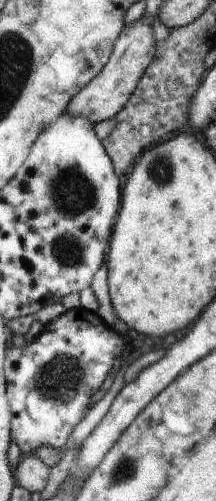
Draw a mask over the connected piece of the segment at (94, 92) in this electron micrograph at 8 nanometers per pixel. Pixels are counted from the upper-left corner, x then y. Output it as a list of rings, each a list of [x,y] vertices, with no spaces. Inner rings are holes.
[[[138,19],[135,23],[130,24],[116,41],[115,50],[111,54],[106,68],[90,82],[86,89],[80,90],[75,97],[72,97],[67,106],[67,113],[87,118],[93,123],[118,116],[123,106],[134,96],[135,89],[138,88],[143,74],[150,68],[150,64],[155,58],[156,42],[150,20]]]

